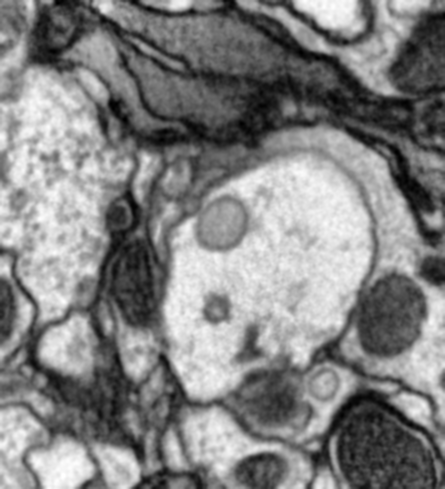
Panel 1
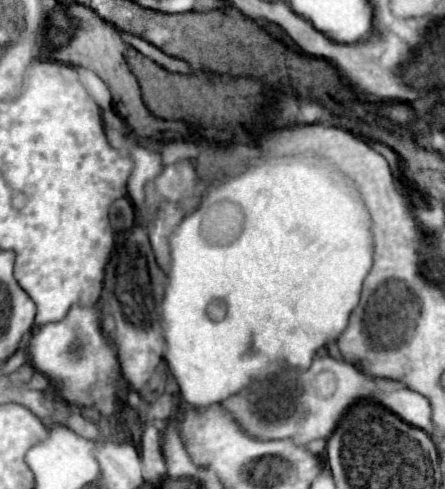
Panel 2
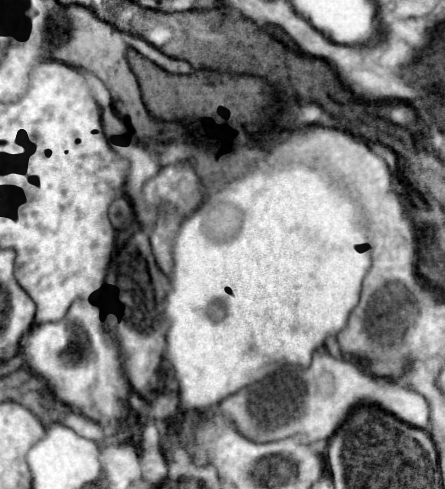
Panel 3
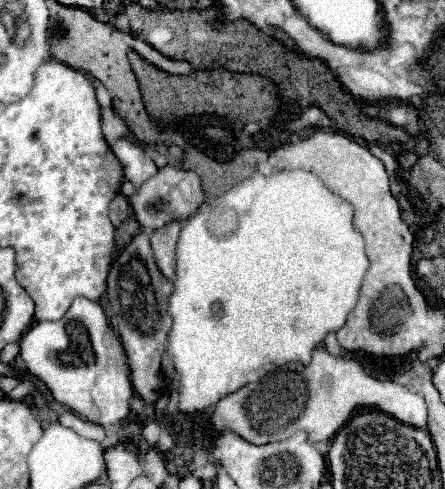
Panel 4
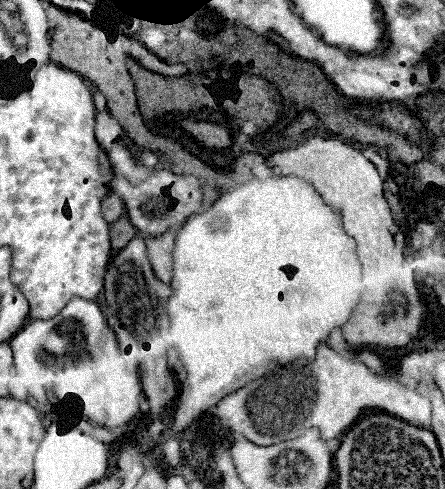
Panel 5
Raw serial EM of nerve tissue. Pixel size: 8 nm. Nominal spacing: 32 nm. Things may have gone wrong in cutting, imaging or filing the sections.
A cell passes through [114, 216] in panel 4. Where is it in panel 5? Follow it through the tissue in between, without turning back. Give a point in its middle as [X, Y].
[113, 208]

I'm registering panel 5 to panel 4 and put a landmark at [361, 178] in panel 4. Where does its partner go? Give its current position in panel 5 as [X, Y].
[356, 179]

